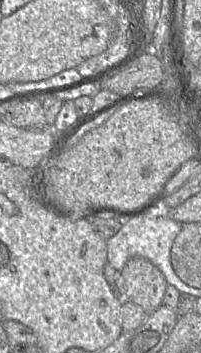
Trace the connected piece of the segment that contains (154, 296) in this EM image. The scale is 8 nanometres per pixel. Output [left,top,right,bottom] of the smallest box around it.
[121,257,168,313]

